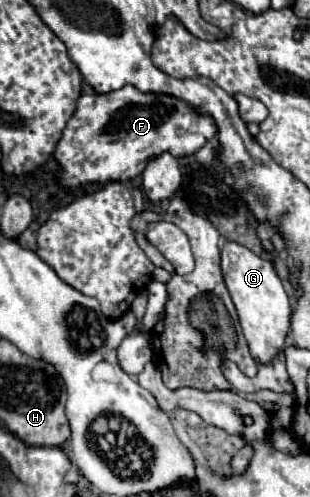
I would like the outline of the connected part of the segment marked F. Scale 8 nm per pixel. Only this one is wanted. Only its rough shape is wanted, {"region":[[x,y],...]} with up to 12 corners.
{"region":[[135,86],[81,96],[55,148],[61,184],[129,182],[217,134]]}

